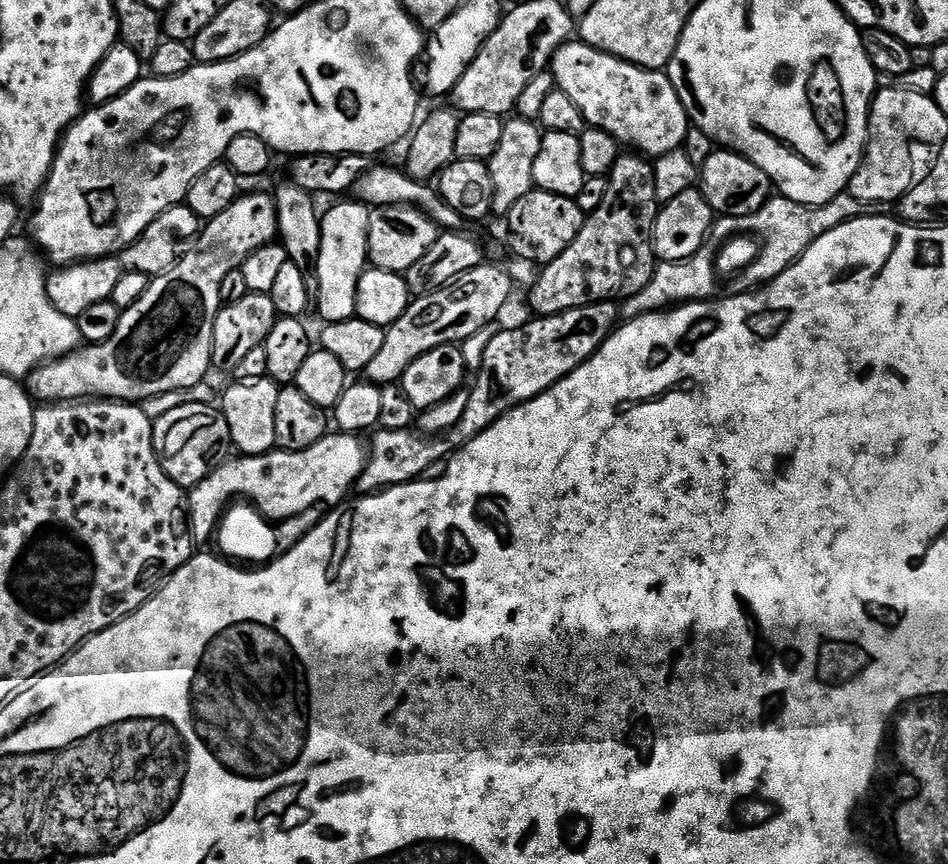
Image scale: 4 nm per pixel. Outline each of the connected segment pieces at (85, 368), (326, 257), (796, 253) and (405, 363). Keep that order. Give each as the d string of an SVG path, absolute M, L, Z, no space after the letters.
M256 192L253 196L247 194L241 195L226 210L222 210L222 214L218 214L214 219L207 221L203 225L202 231L192 249L183 256L179 262L171 268L169 272L155 277L144 294L129 308L123 309L120 313L120 321L118 322L118 330L114 330L114 334L110 334L110 338L101 344L90 344L81 347L75 352L71 352L69 356L64 356L60 360L49 360L33 370L26 378L26 391L33 401L43 402L44 404L58 404L61 402L79 402L89 398L99 398L101 400L118 400L121 402L143 402L154 398L158 394L166 394L173 392L179 388L189 388L195 384L201 383L205 379L204 376L210 372L212 368L212 335L214 334L214 322L216 315L220 313L222 307L220 302L220 283L226 278L226 274L239 270L246 262L246 258L254 250L258 250L262 246L273 243L278 236L278 218L276 217L276 201L271 195L263 196L262 193Z
M336 204L320 217L322 250L318 254L318 290L314 294L314 308L320 311L324 324L346 322L356 316L358 282L369 267L368 231L370 209L367 204Z
M849 194L830 198L822 206L806 206L790 198L773 195L754 214L749 216L722 216L713 223L708 241L694 254L685 260L657 263L654 274L638 294L628 297L622 304L622 316L625 321L645 316L647 312L662 312L681 304L690 304L698 300L711 300L716 292L716 251L720 244L727 242L731 236L757 236L760 239L760 253L737 274L732 280L731 291L739 294L763 288L778 274L782 274L796 259L805 252L822 234L830 234L838 226L850 222L859 216L879 216L882 208L879 203L867 204Z
M491 262L479 264L474 270L462 274L460 279L449 284L448 287L431 292L428 296L417 296L409 303L408 309L392 324L389 324L382 346L378 350L377 356L370 361L370 366L366 366L363 375L367 383L370 384L394 384L403 381L406 370L417 360L422 358L430 350L438 350L438 346L447 344L463 345L463 340L468 340L471 336L476 336L491 320L496 320L500 316L500 311L508 304L508 299L512 296L512 280L508 277L508 272L504 268L495 268Z

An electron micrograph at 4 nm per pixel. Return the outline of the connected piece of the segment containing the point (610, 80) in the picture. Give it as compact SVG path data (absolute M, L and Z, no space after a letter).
M579 38L569 40L552 55L550 71L556 80L557 89L566 93L574 102L574 106L582 110L585 125L603 128L616 139L617 145L624 147L625 144L628 147L625 149L635 150L648 158L655 158L673 152L681 147L687 138L690 121L682 106L682 98L678 98L678 90L674 90L667 71L639 68L637 64L619 60L616 56L592 48Z

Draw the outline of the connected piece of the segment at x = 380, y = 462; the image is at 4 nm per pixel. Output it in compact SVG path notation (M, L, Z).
M605 302L602 304L587 304L574 310L566 310L562 314L553 316L542 316L532 318L529 324L524 324L521 328L508 328L505 332L500 332L497 336L492 336L488 340L488 345L484 348L484 353L480 356L480 373L476 376L476 381L470 384L470 402L466 405L466 410L450 430L440 433L438 436L421 434L419 431L407 428L406 430L386 430L380 428L371 433L372 448L367 449L364 469L358 479L356 488L361 493L371 494L373 492L383 492L385 488L397 488L400 484L410 484L413 480L421 479L436 463L447 461L449 457L465 448L470 441L482 430L486 430L502 414L506 414L510 409L525 404L528 400L533 400L536 396L541 396L546 390L550 390L562 378L566 378L578 366L582 366L591 358L601 346L608 341L618 324L618 308L615 303Z

